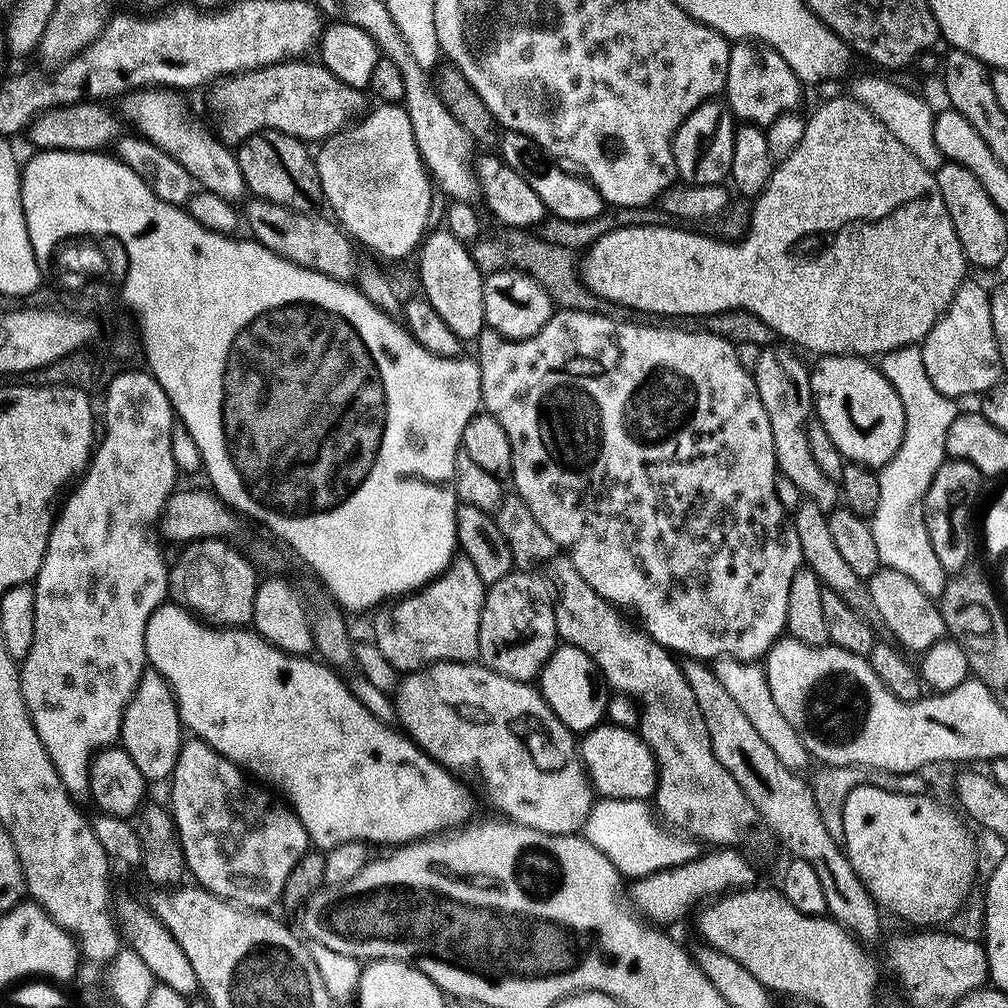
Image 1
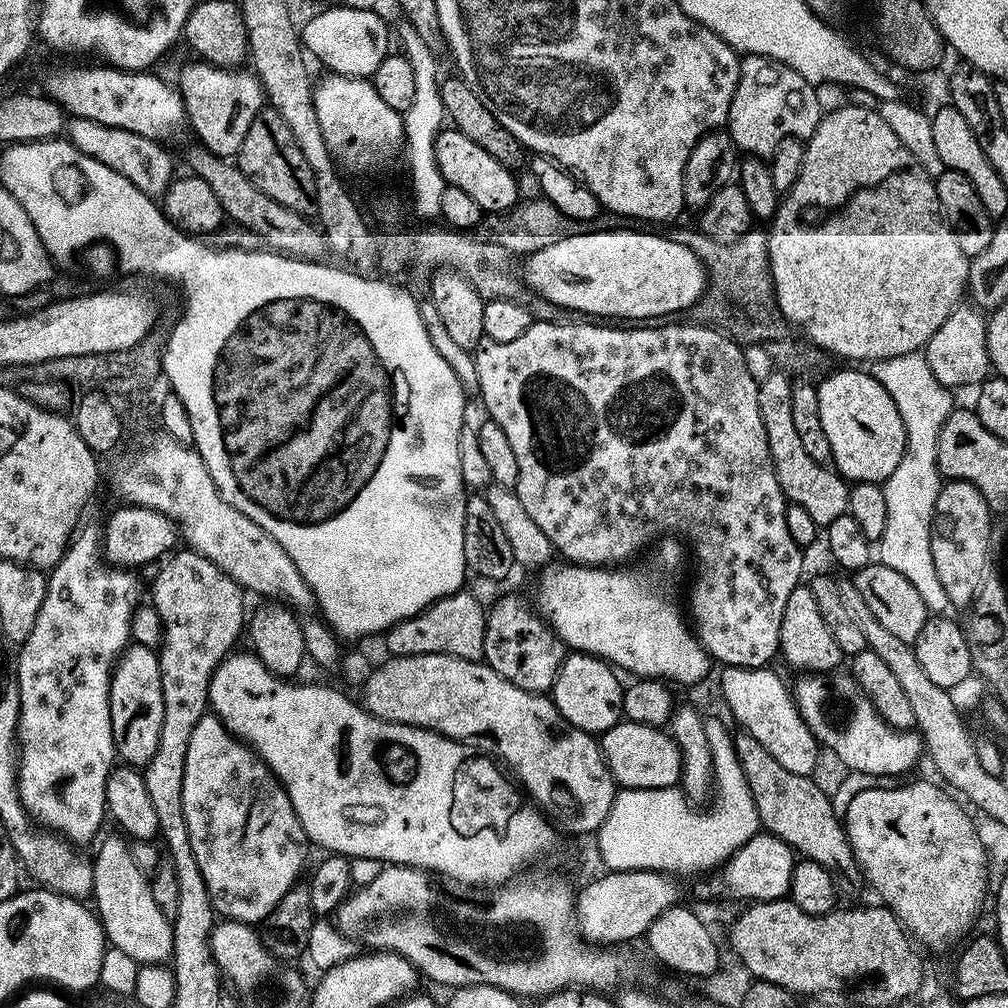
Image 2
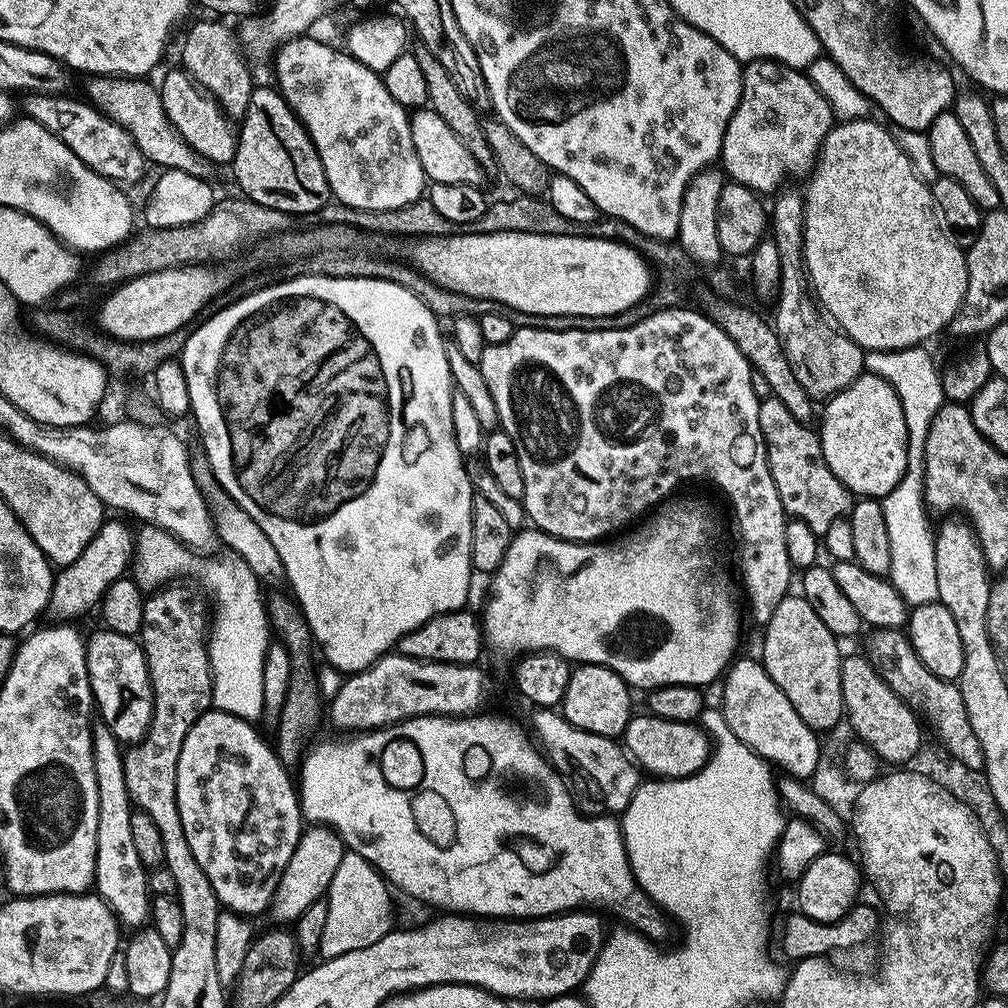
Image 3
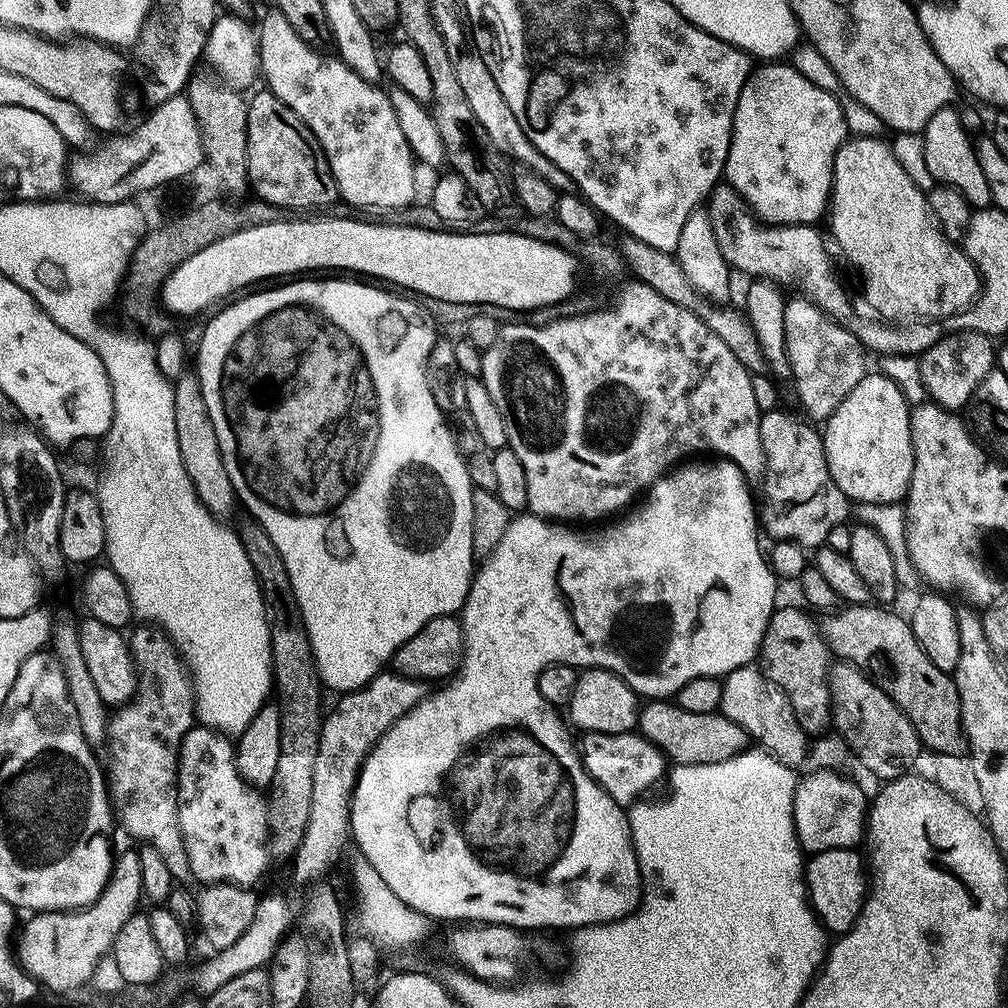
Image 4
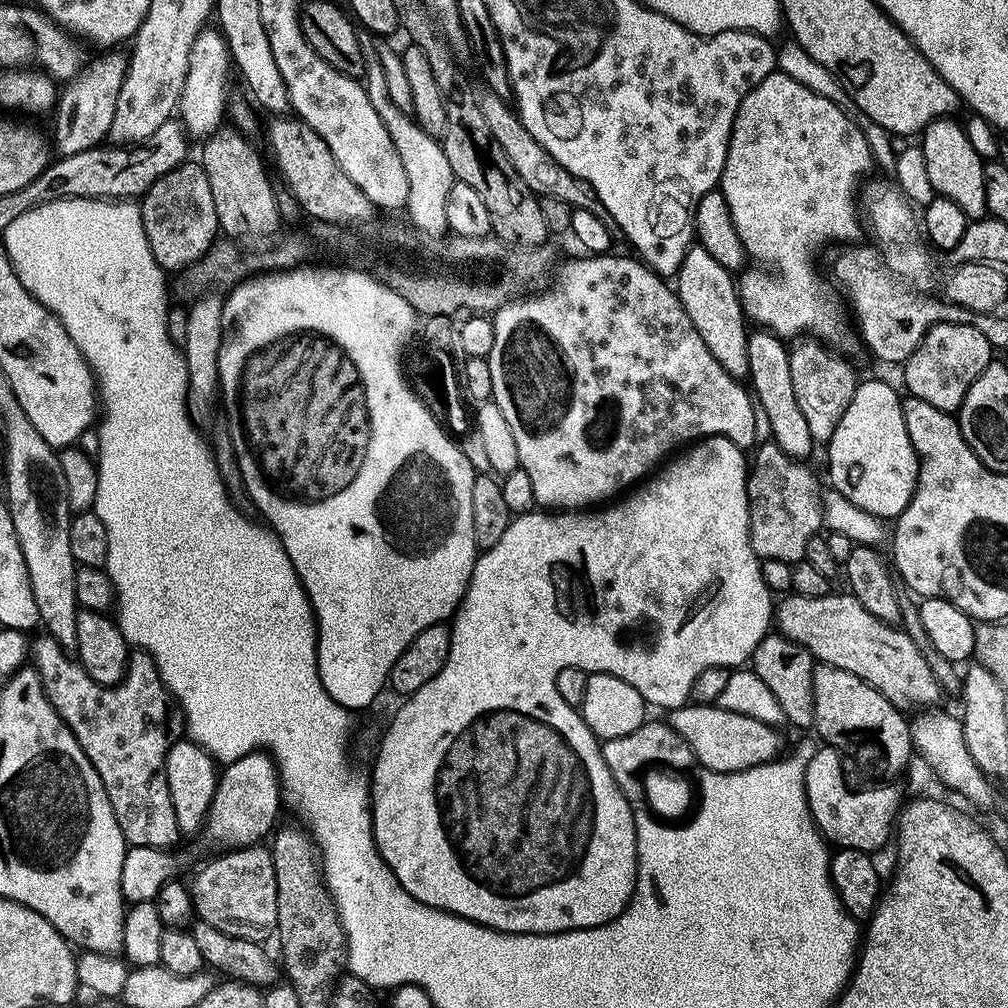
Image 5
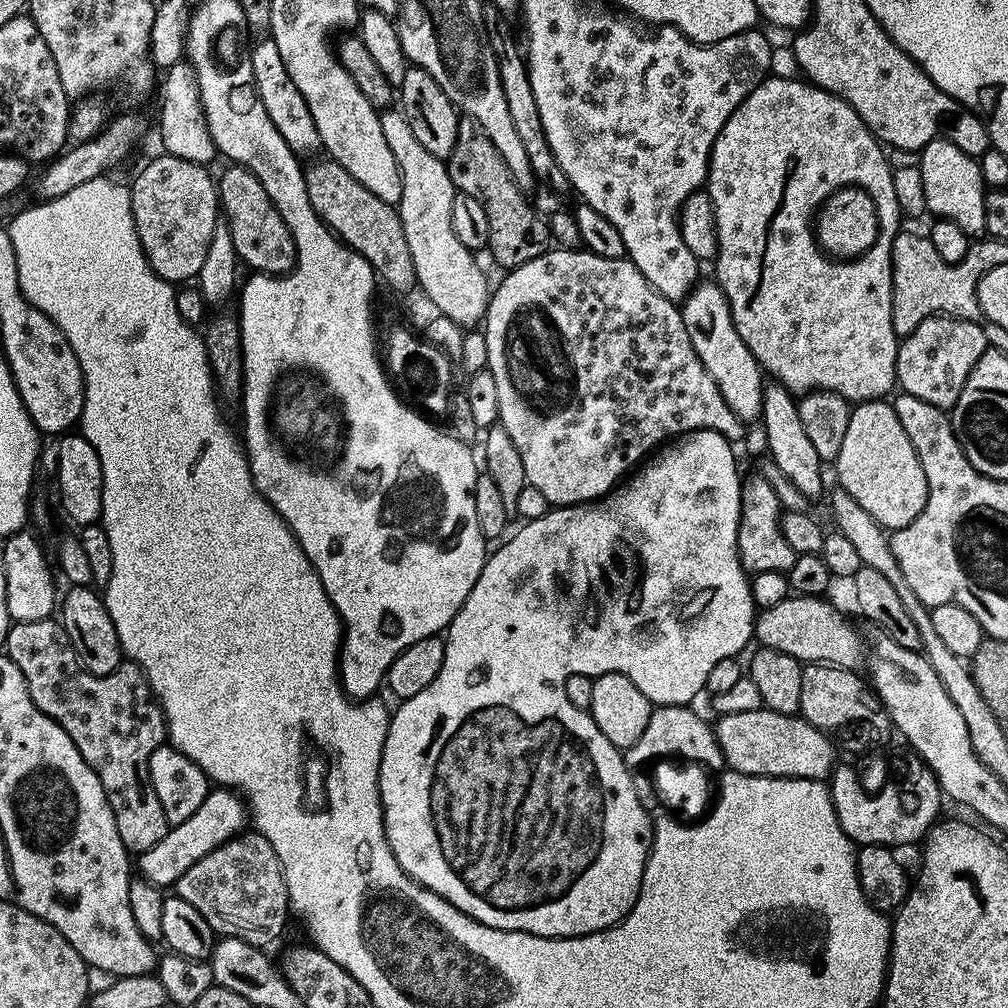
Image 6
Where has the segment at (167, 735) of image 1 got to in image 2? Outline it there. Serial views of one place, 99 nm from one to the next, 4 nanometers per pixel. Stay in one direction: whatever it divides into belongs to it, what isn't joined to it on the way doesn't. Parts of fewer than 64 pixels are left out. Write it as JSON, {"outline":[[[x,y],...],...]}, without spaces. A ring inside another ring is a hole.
{"outline":[[[129,643],[120,653],[112,670],[109,684],[110,726],[116,756],[125,765],[137,770],[154,758],[162,734],[164,703],[162,702],[162,678],[160,677],[160,658],[144,644]]]}

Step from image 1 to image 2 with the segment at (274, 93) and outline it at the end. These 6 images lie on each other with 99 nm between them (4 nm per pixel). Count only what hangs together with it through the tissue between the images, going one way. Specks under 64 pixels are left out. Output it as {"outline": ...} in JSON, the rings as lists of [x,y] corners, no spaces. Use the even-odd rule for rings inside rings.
{"outline":[[[195,63],[181,74],[178,83],[191,131],[196,131],[200,139],[197,141],[215,156],[235,157],[246,138],[246,130],[250,130],[250,122],[265,107],[264,87],[251,71],[228,71],[213,64]]]}

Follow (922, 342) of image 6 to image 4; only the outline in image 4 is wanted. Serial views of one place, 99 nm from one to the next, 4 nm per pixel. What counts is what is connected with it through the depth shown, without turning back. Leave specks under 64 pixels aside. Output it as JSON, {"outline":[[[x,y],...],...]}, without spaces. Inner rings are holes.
{"outline":[[[948,332],[941,340],[933,339],[929,343],[928,349],[921,352],[918,357],[920,363],[920,380],[924,383],[924,388],[928,391],[927,399],[931,403],[938,404],[942,408],[949,410],[960,410],[971,400],[974,390],[994,371],[997,363],[997,349],[994,347],[993,337],[981,332]]]}

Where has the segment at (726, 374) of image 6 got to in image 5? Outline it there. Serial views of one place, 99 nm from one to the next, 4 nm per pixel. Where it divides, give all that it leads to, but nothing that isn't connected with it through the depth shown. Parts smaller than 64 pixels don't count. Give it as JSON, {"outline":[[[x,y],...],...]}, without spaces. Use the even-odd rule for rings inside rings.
{"outline":[[[681,270],[676,273],[674,291],[682,302],[686,314],[690,314],[690,322],[694,322],[694,330],[702,334],[702,342],[710,346],[710,354],[714,354],[714,358],[722,362],[728,373],[737,378],[747,377],[747,340],[750,332],[748,328],[744,329],[746,317],[744,307],[740,305],[740,293],[733,273],[727,270],[688,271]]]}

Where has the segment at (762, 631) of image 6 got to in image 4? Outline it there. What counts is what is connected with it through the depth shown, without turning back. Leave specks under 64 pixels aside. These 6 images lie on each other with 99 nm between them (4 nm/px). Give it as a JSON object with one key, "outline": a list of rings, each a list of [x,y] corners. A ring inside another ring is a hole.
{"outline":[[[844,606],[822,620],[822,635],[831,655],[859,668],[910,718],[921,745],[936,753],[966,756],[968,741],[961,722],[961,702],[955,679],[938,670],[918,646],[912,625],[884,606]]]}

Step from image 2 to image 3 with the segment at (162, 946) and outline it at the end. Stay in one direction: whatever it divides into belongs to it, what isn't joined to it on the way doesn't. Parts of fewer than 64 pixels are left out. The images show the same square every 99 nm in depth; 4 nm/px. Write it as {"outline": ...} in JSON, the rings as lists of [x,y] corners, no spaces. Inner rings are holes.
{"outline":[[[102,722],[92,730],[94,774],[98,782],[98,846],[96,847],[97,895],[108,903],[119,923],[130,930],[138,930],[151,919],[151,899],[148,872],[138,858],[134,834],[130,834],[130,818],[134,805],[126,790],[126,774],[121,745]]]}

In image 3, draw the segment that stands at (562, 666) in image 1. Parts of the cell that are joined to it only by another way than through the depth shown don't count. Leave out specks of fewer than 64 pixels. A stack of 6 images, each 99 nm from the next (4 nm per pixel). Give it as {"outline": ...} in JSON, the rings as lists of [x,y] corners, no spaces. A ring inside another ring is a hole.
{"outline":[[[582,664],[573,667],[570,674],[570,686],[566,686],[562,715],[571,724],[587,732],[620,738],[634,715],[631,694],[630,686],[612,668],[601,664]]]}

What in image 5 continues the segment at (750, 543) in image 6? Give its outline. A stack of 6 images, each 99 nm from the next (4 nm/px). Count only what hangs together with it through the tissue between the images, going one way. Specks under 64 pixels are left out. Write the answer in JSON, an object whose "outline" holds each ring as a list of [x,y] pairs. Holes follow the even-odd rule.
{"outline":[[[762,444],[755,449],[756,461],[751,461],[748,473],[750,542],[761,561],[778,560],[795,566],[805,559],[810,538],[825,527],[821,508],[822,485],[804,465],[807,463],[803,459],[787,456],[777,444]]]}

